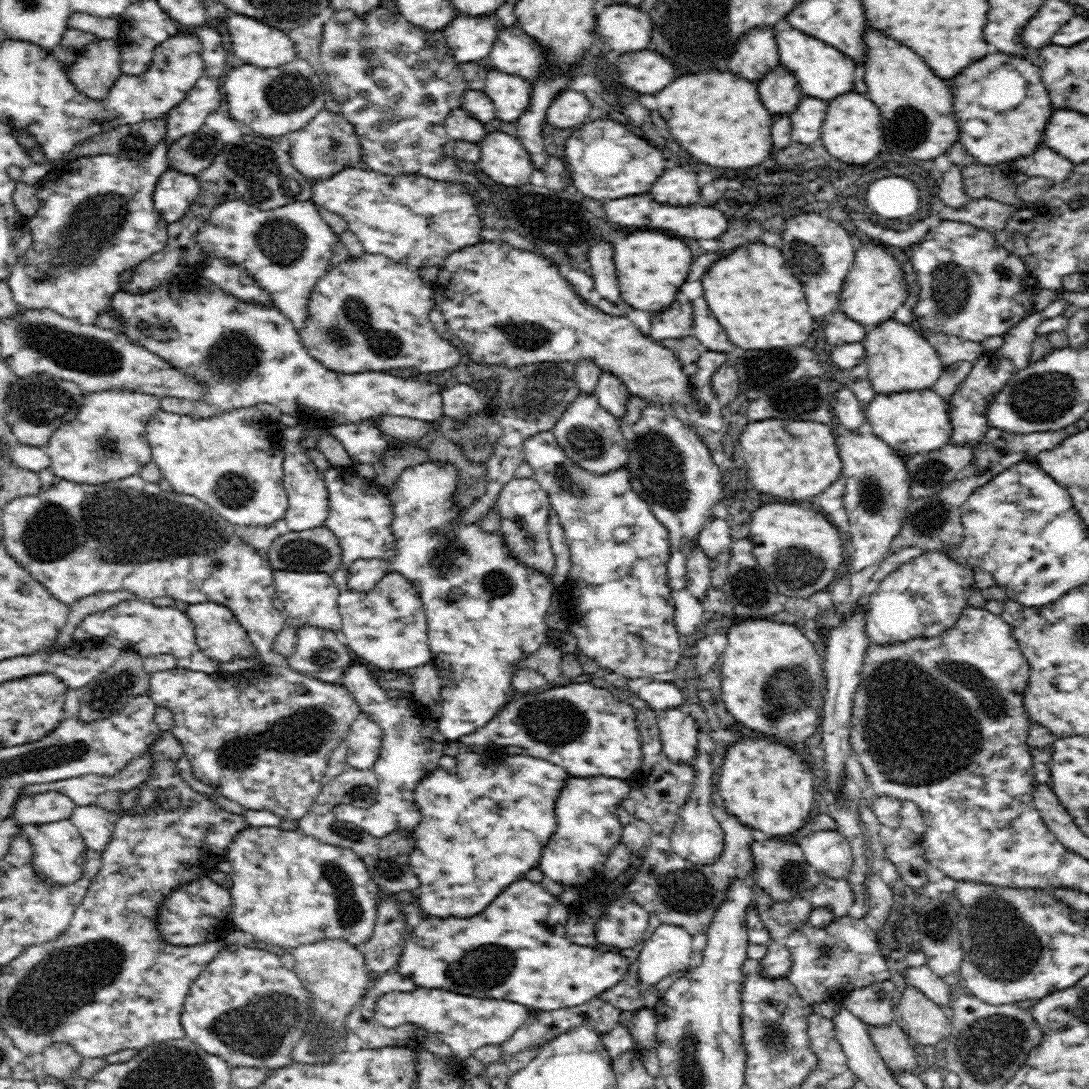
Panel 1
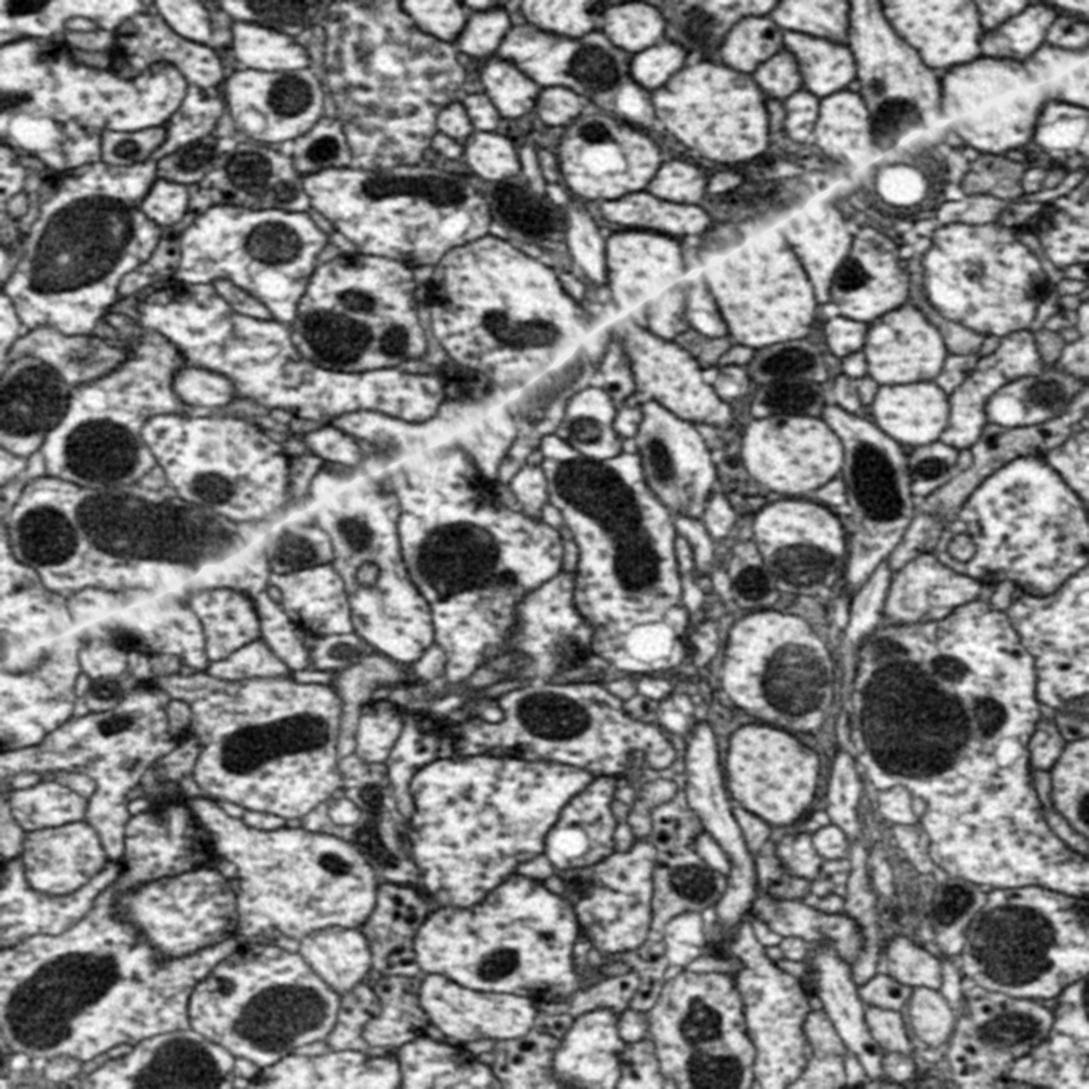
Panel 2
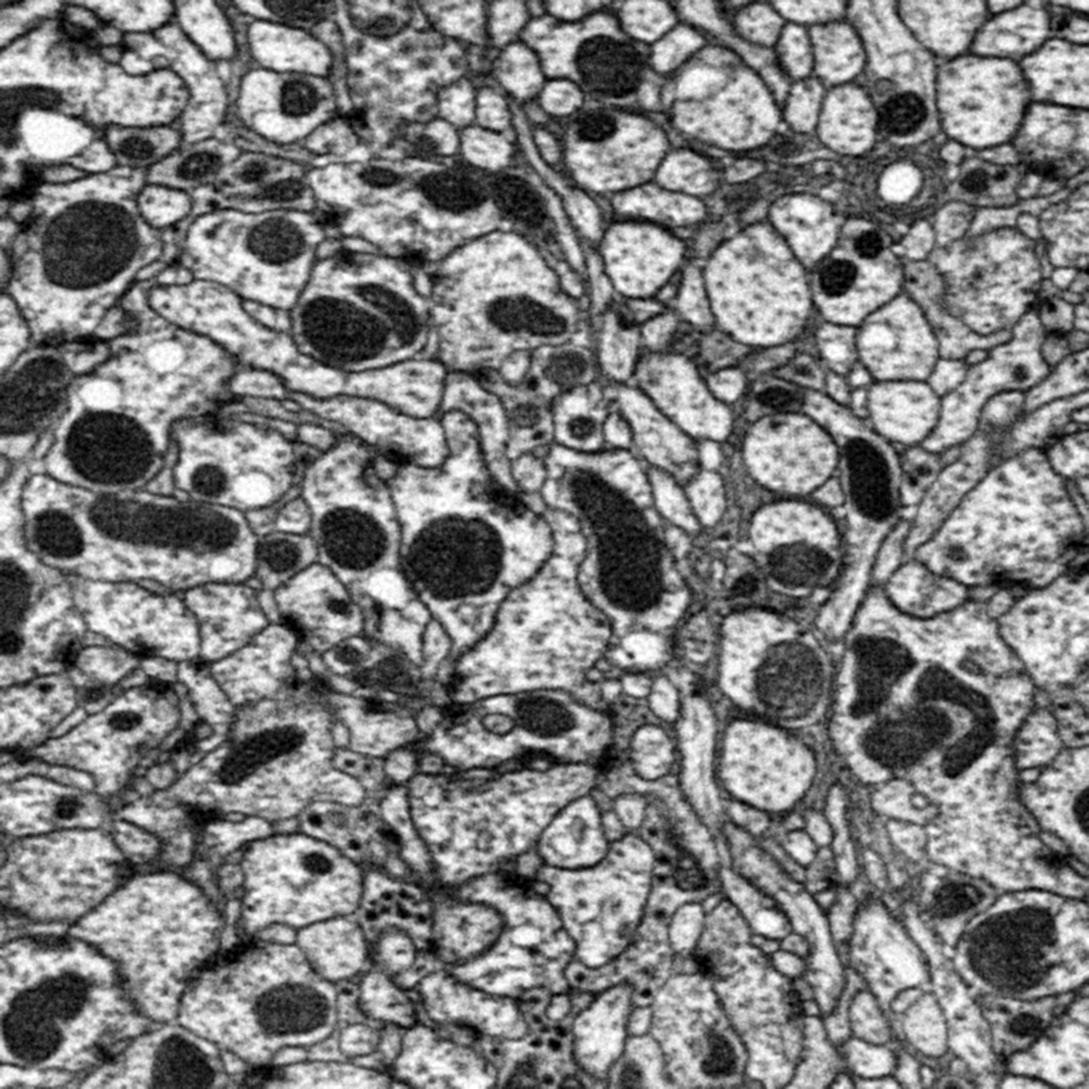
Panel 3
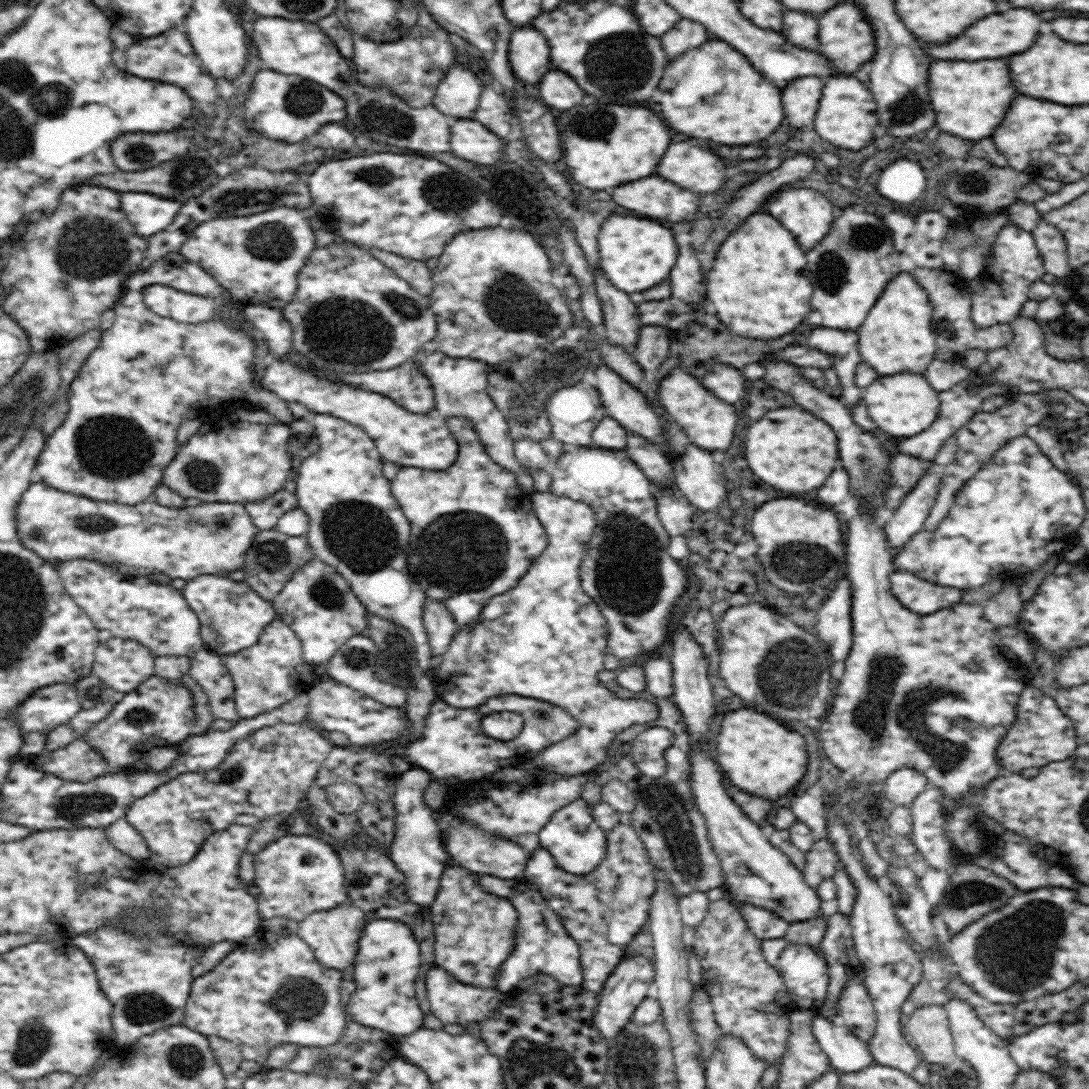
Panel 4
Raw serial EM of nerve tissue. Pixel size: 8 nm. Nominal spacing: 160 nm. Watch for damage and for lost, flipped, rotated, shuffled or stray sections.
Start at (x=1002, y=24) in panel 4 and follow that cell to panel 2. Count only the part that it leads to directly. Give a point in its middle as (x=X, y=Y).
(x=1018, y=38)

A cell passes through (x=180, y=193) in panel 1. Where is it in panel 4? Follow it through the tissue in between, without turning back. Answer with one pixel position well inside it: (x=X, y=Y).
(x=150, y=214)

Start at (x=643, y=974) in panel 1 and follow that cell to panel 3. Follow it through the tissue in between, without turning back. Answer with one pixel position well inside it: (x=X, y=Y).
(x=685, y=928)

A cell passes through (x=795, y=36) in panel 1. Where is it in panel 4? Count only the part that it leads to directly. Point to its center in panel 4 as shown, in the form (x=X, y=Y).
(x=847, y=39)

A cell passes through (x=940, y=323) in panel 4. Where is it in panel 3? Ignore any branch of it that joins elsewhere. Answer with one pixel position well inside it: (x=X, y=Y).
(x=925, y=284)

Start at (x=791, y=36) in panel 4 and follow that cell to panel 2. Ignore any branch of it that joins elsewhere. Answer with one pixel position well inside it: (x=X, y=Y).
(x=780, y=78)

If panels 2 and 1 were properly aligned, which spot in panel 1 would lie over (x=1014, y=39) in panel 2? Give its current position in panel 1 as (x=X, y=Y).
(x=1019, y=36)

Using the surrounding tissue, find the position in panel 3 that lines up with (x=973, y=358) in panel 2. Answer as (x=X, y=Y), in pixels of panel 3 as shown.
(x=968, y=361)

